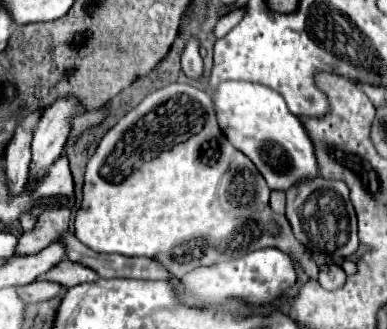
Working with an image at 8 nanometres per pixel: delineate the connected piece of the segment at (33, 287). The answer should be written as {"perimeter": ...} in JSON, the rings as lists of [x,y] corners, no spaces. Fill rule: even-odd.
{"perimeter":[[[34,281],[30,285],[18,287],[18,293],[26,303],[40,303],[40,301],[48,301],[48,299],[56,297],[60,293],[60,289],[62,289],[62,285],[58,285],[54,281]]]}

